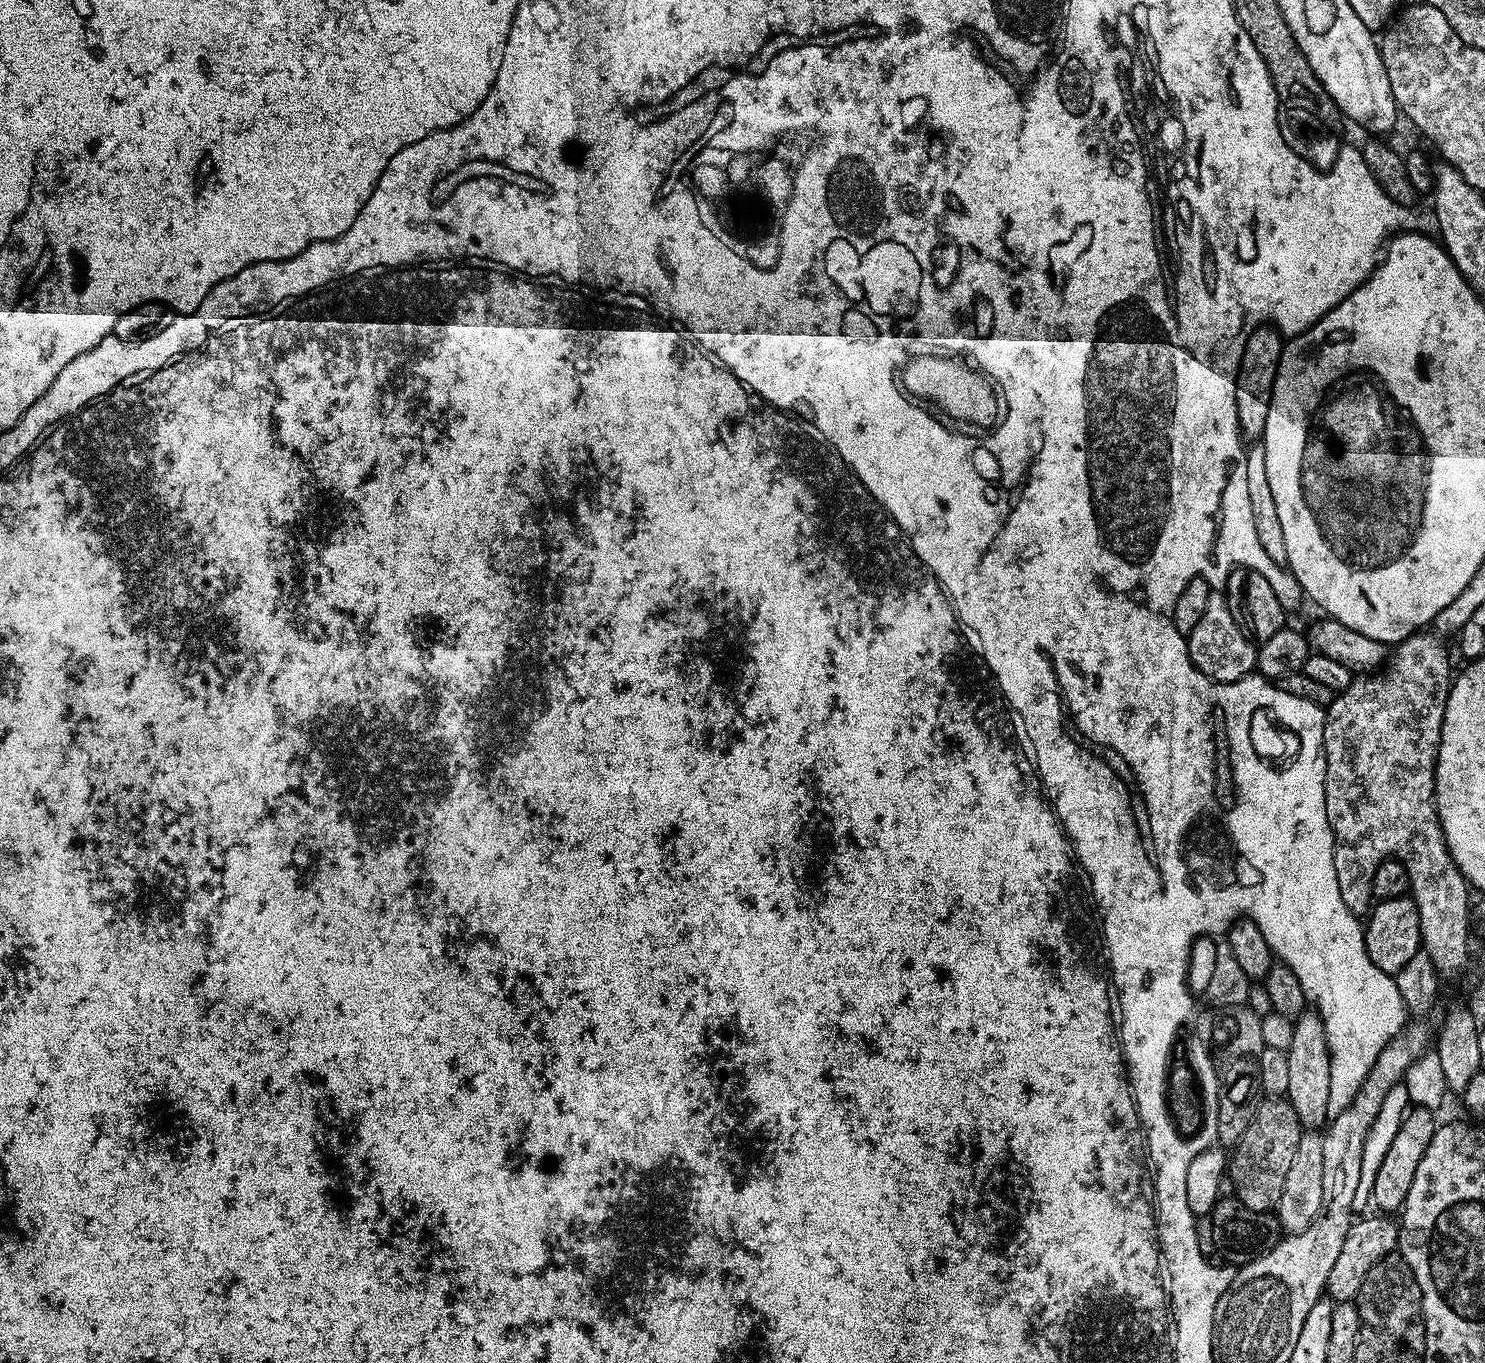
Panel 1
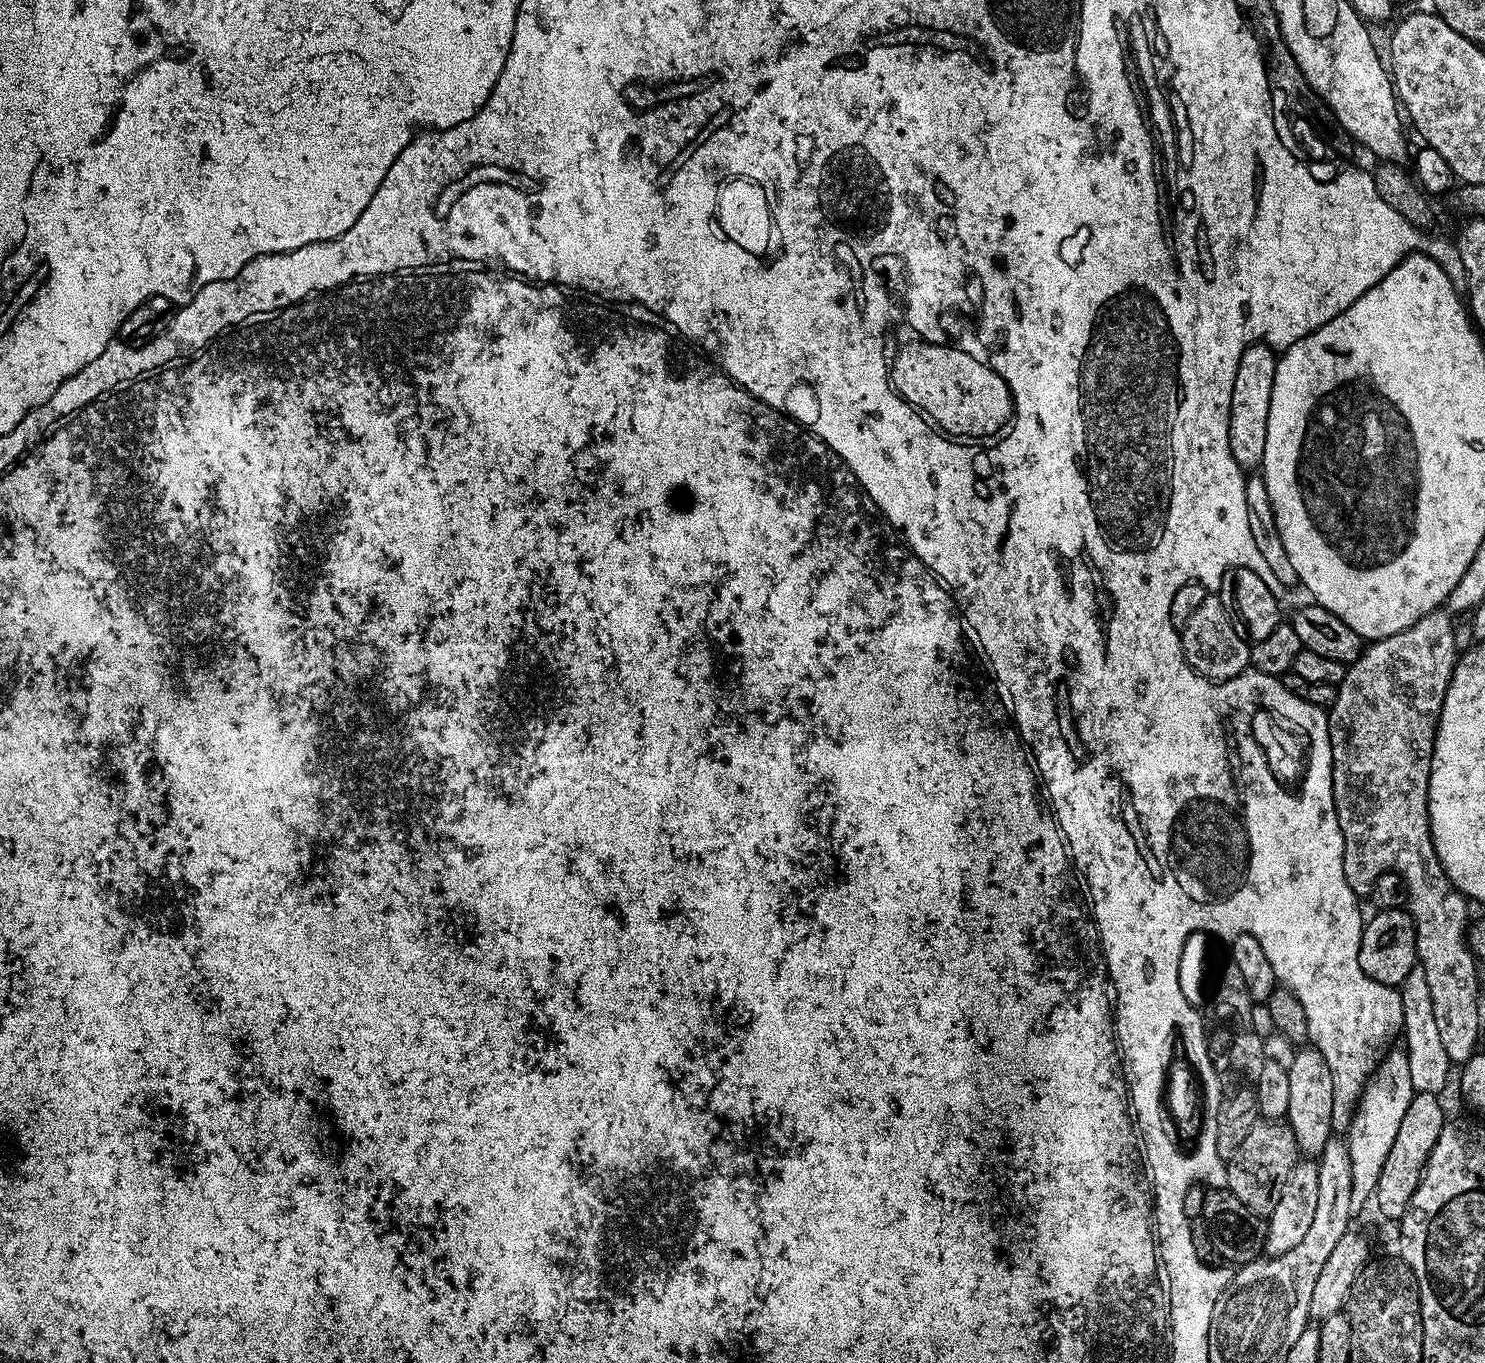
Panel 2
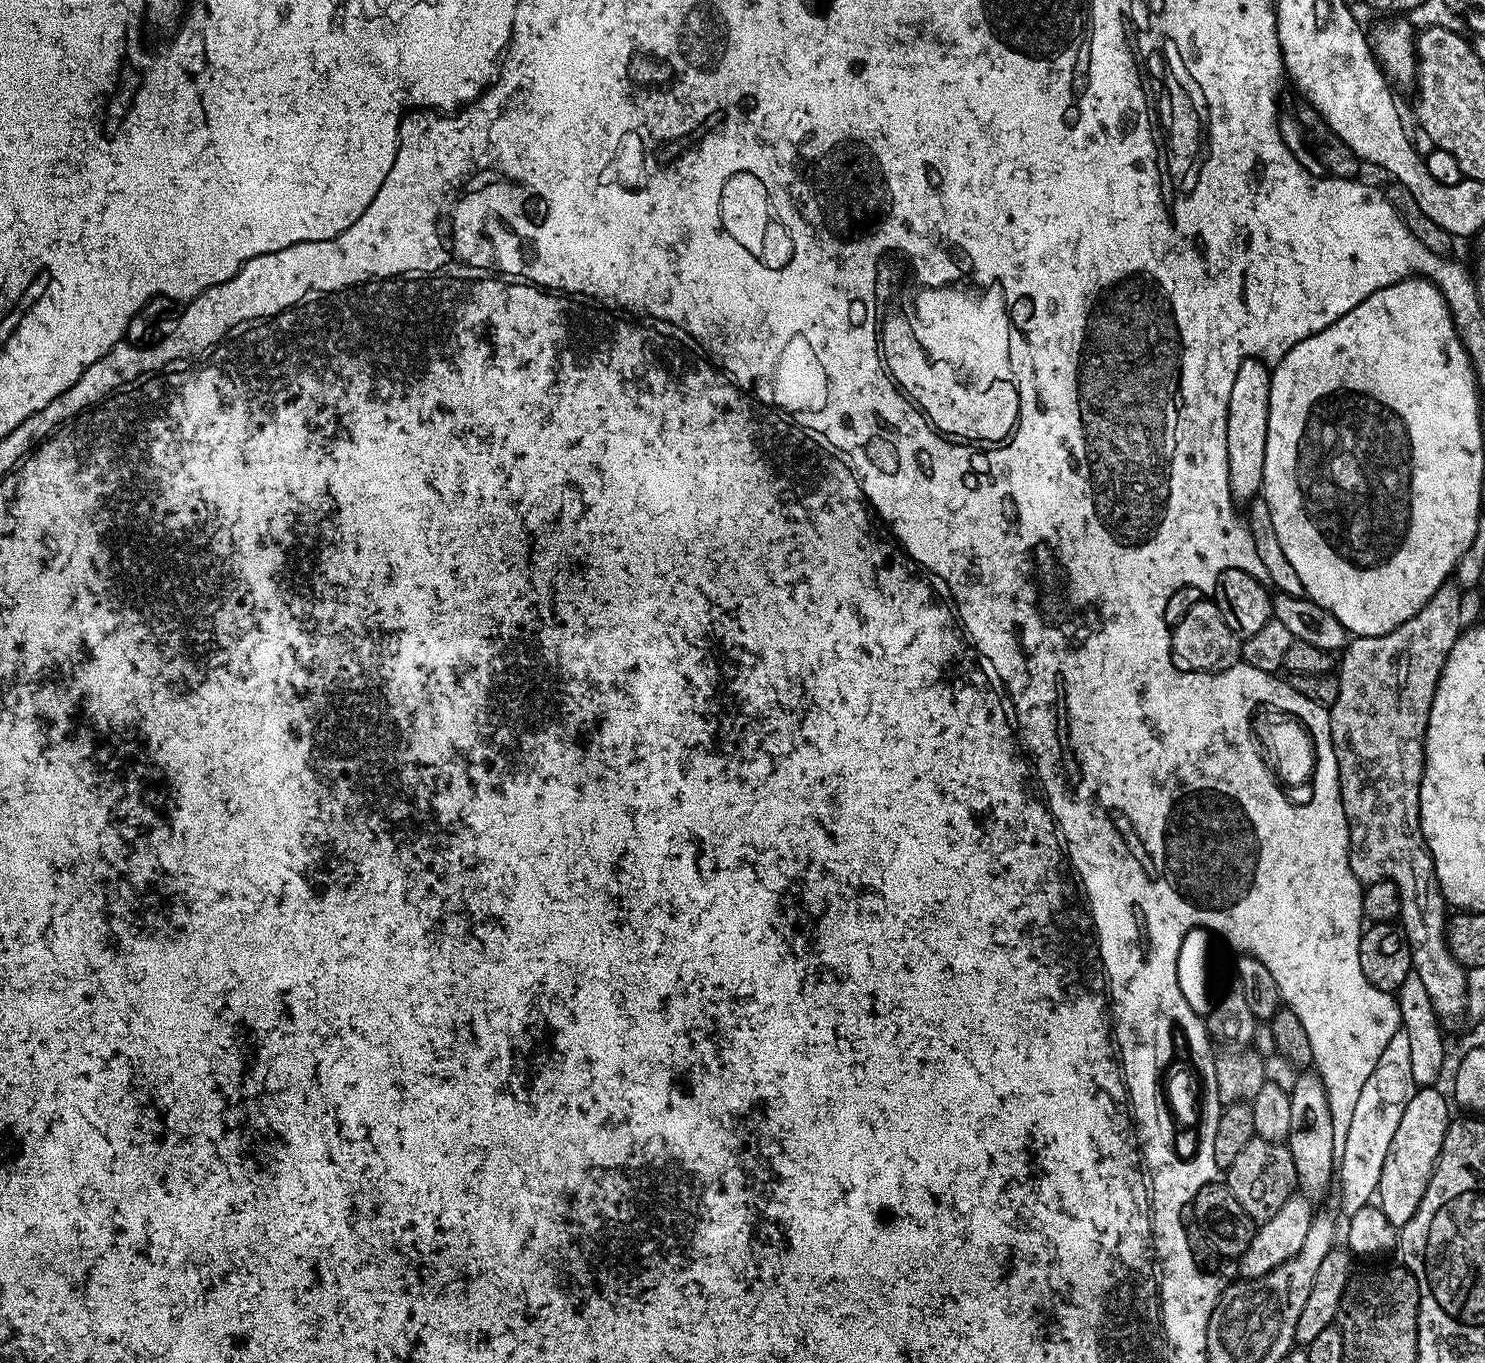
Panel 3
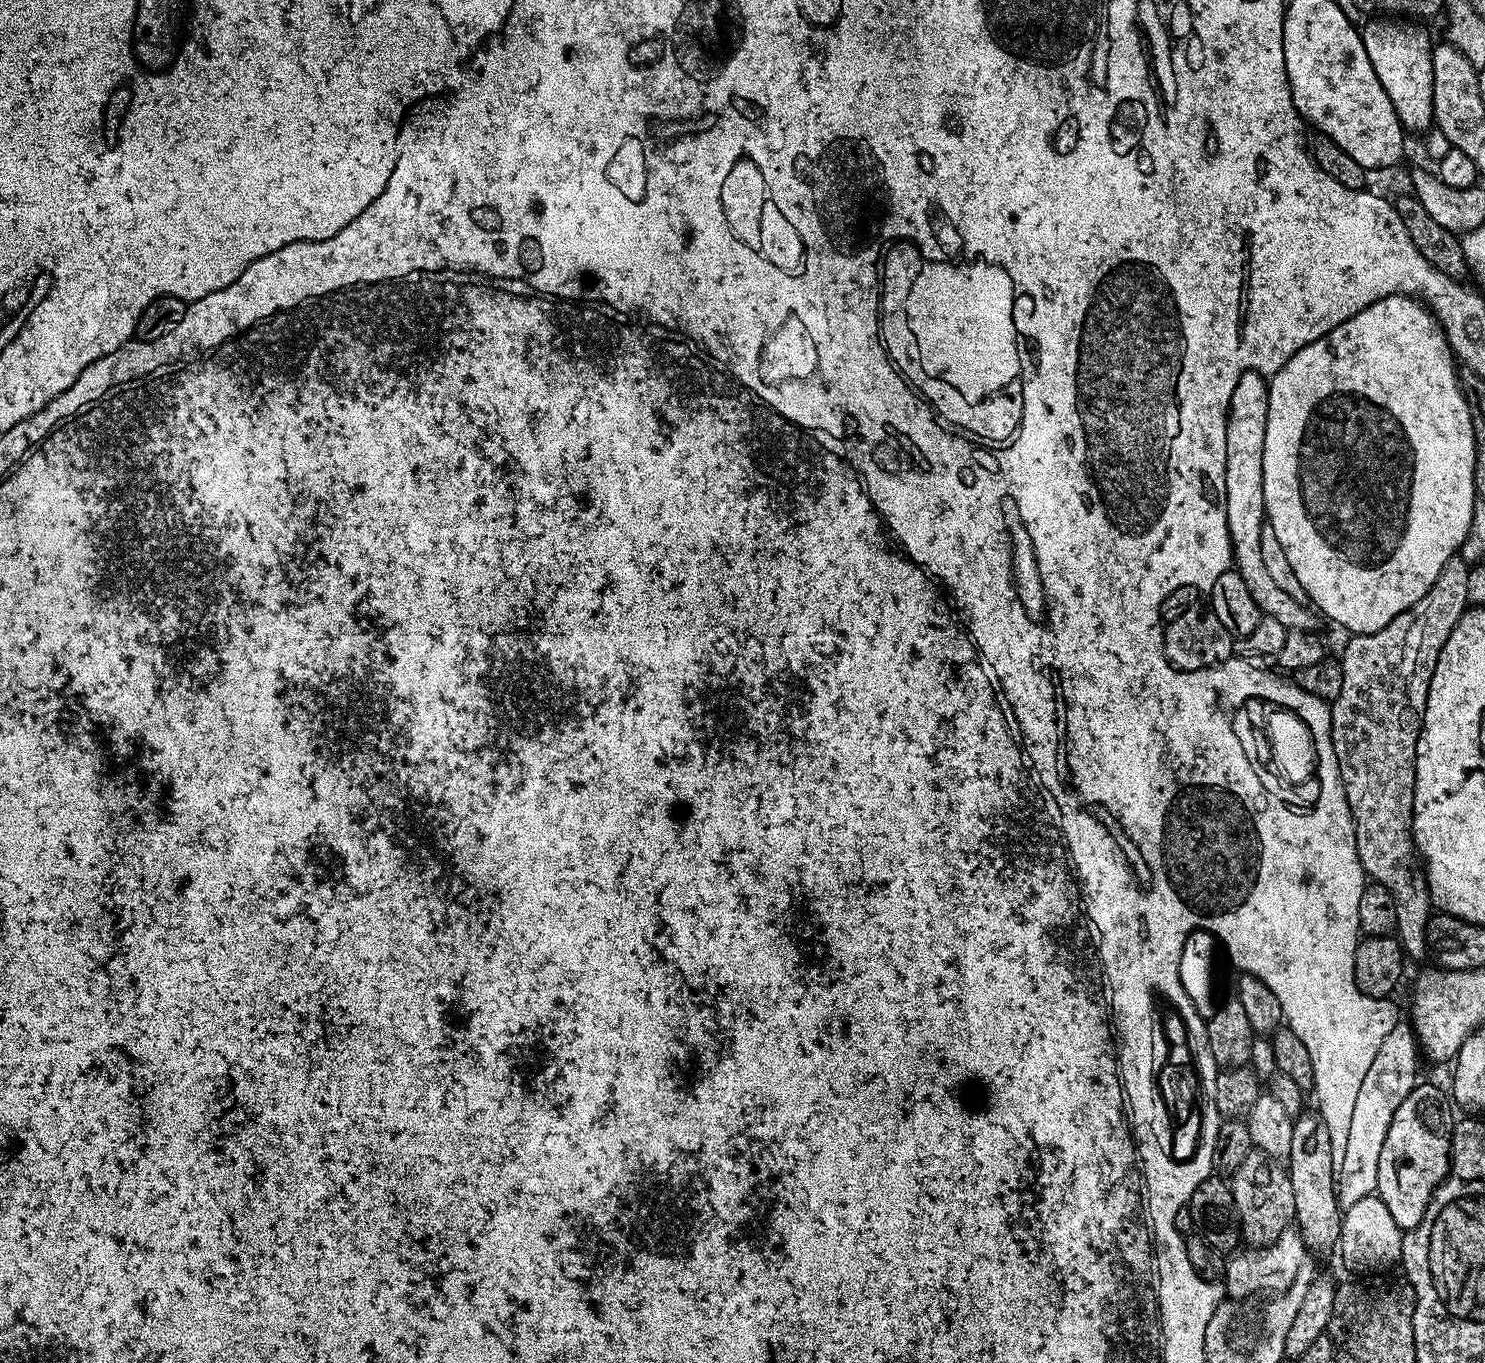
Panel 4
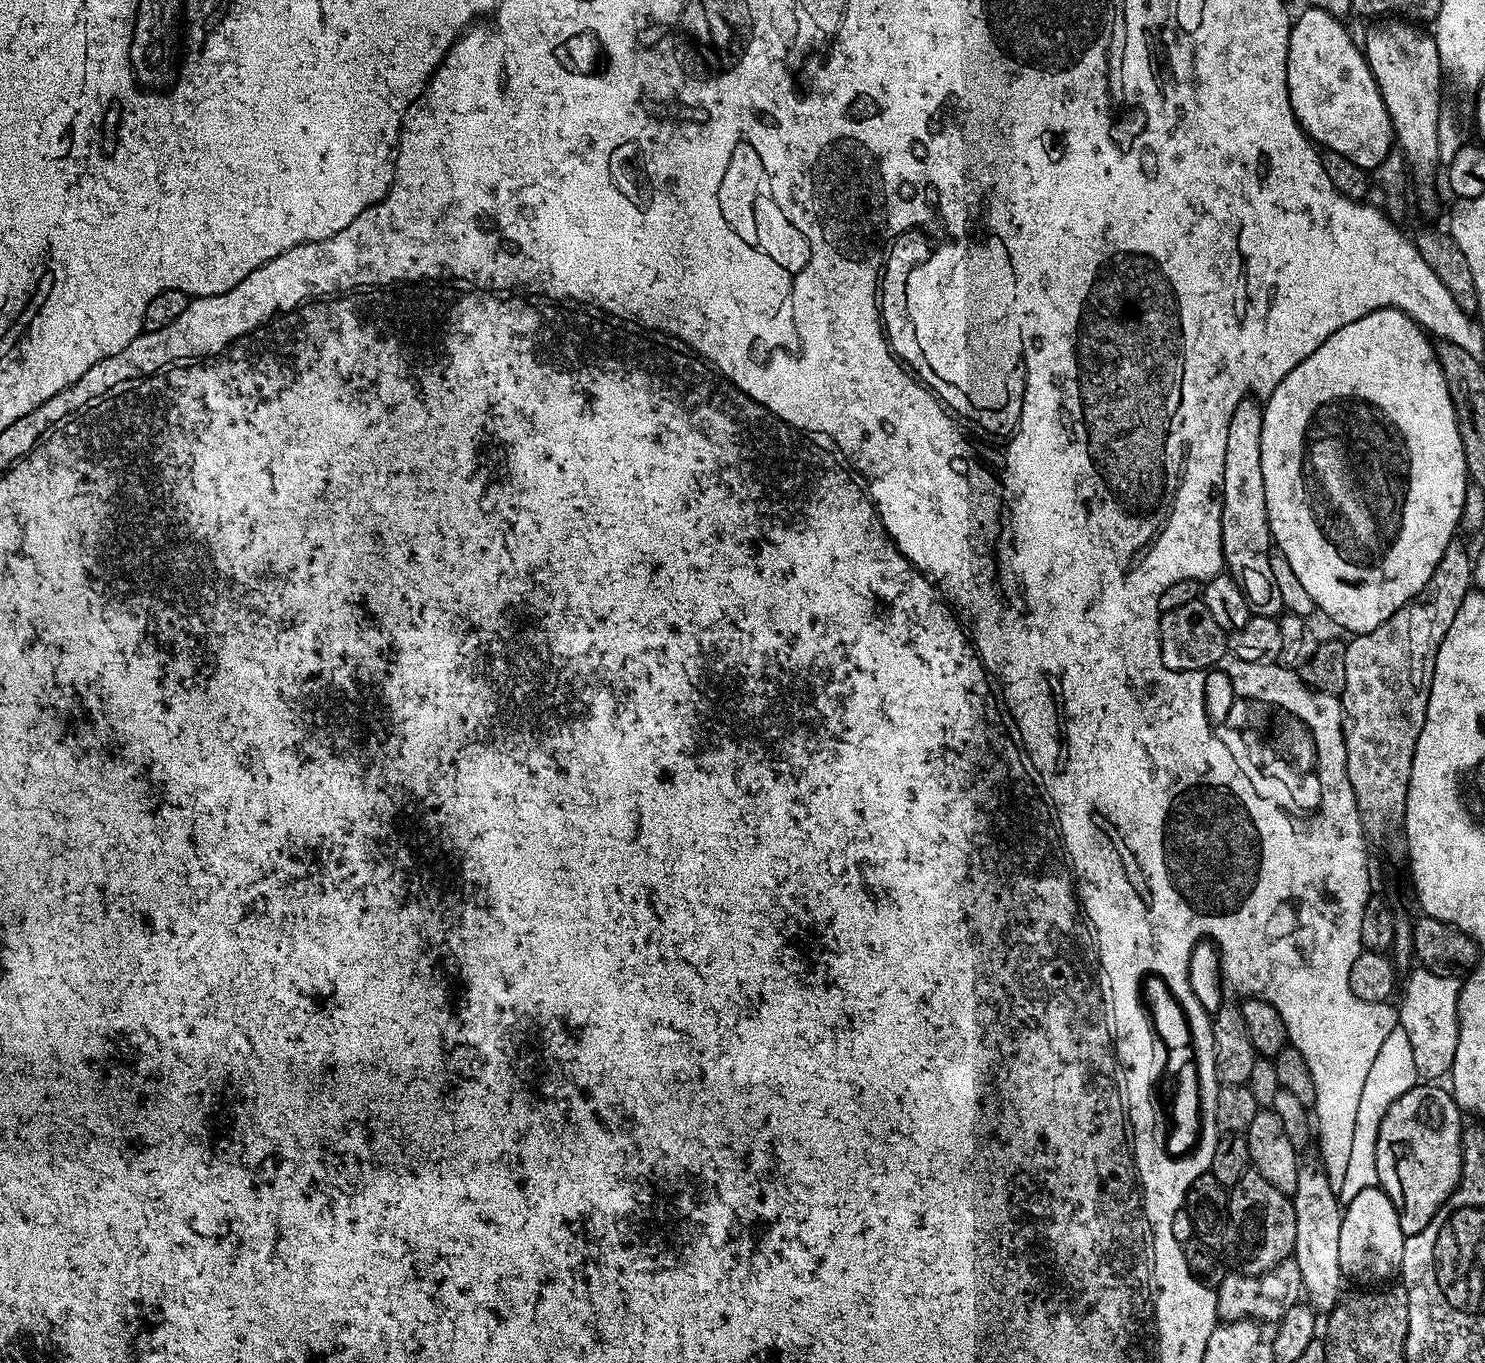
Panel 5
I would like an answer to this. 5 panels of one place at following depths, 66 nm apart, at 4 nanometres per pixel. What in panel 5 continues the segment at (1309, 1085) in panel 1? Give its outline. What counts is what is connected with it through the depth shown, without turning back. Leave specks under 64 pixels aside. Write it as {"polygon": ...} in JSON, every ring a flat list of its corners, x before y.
{"polygon":[[1313,1158,1300,1164,1292,1205,1298,1222,1294,1259,1304,1283,1303,1291,1313,1308,1328,1314,1342,1296,1342,1289,1340,1290,1342,1273,1338,1264,1342,1207,1337,1200,1337,1189,1330,1186,1323,1163,1319,1159]]}

